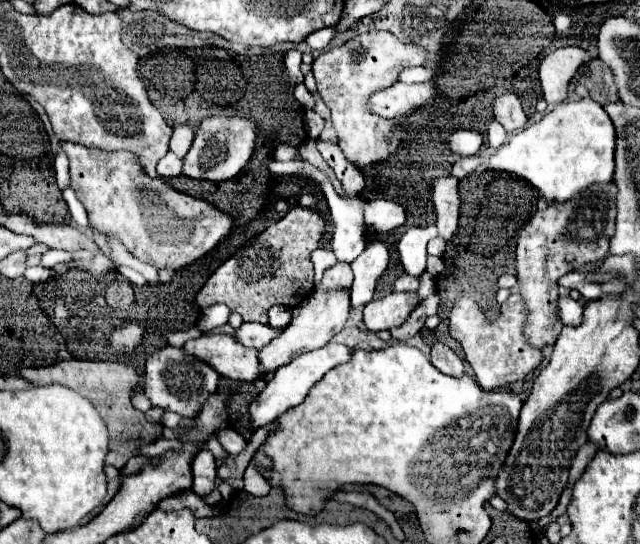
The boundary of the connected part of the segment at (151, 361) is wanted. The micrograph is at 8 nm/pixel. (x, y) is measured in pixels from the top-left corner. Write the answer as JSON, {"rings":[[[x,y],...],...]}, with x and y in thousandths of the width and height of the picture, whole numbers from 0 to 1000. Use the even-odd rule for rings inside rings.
{"rings":[[[242,638],[227,667],[227,726],[230,733],[258,756],[273,756],[286,767],[308,767],[323,733],[339,719],[342,686],[336,686],[333,675],[317,667],[314,660],[305,660],[302,653],[292,653],[292,645],[283,638]]]}

